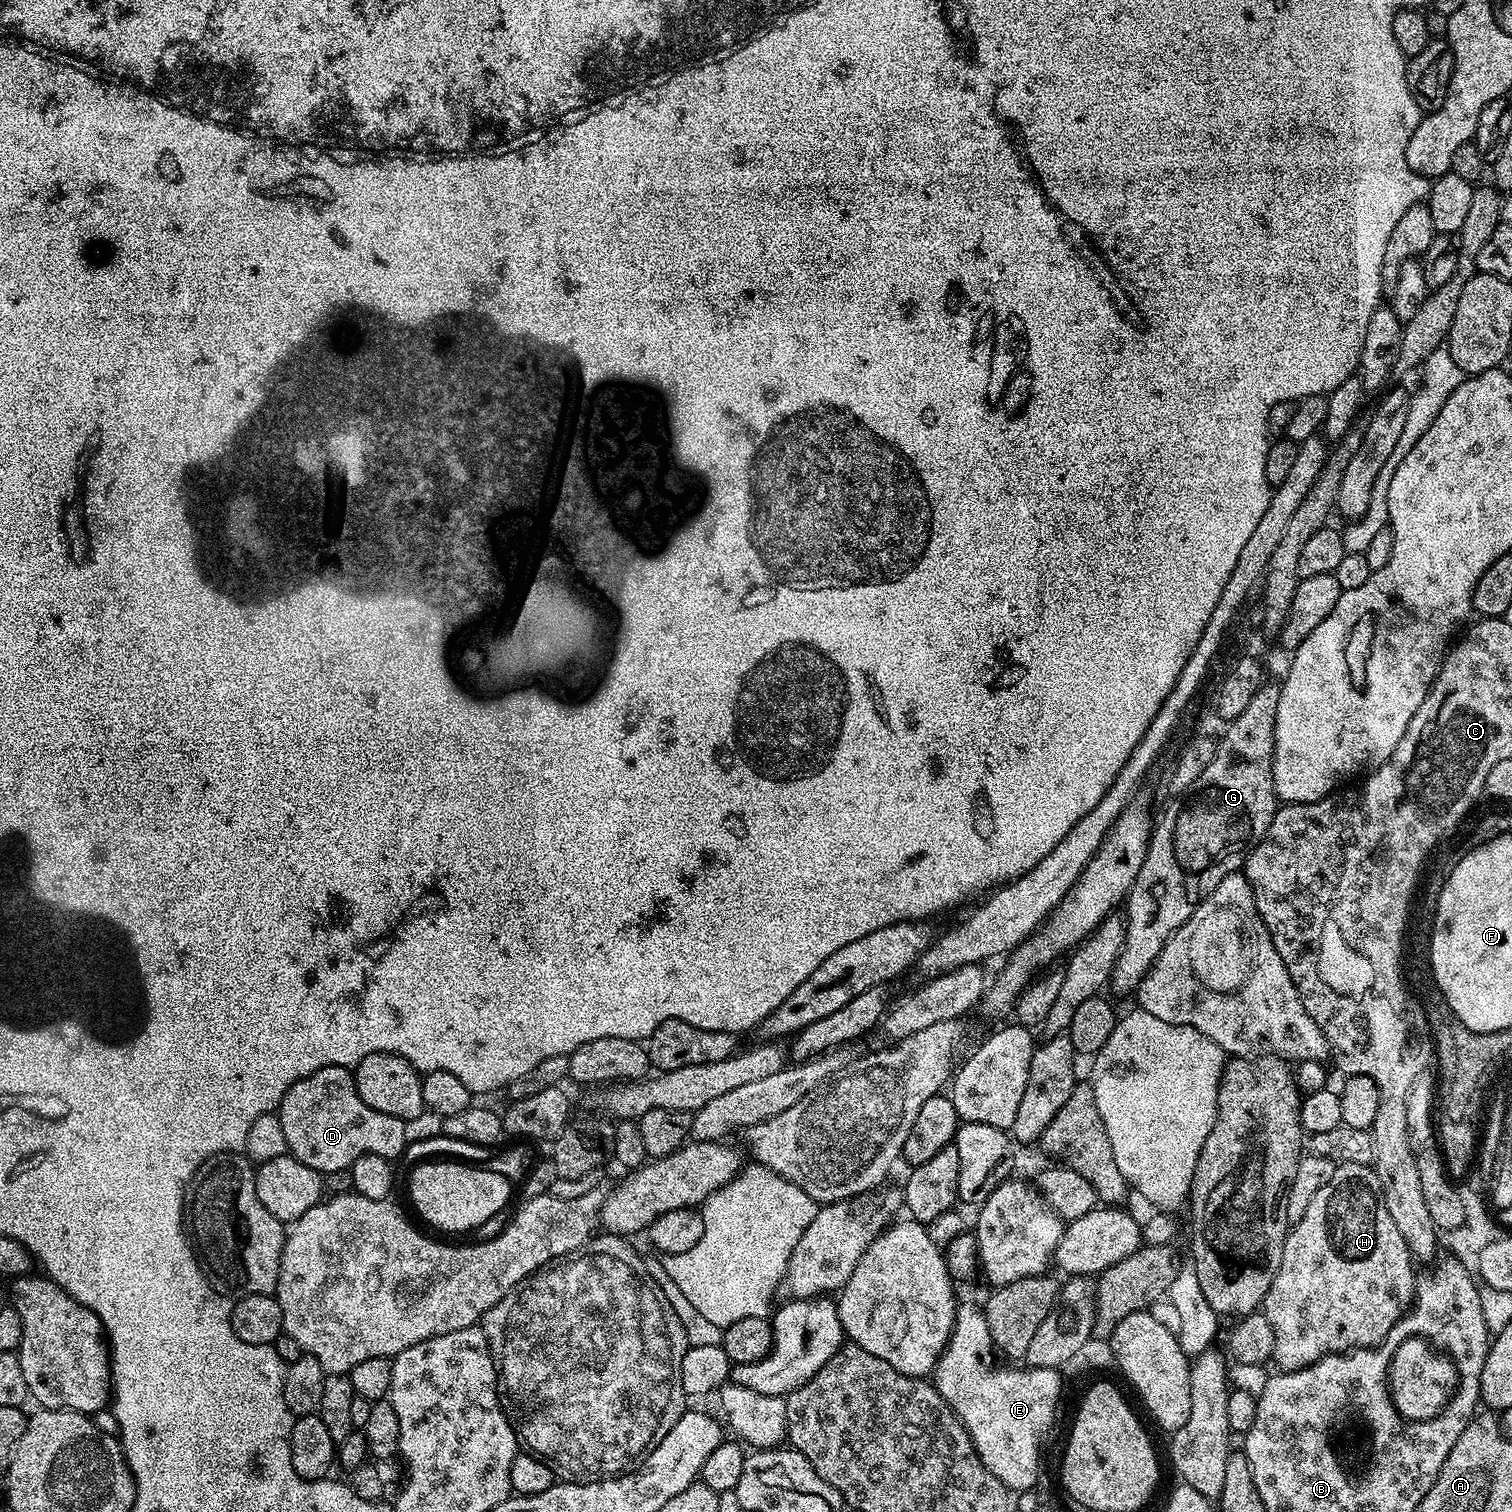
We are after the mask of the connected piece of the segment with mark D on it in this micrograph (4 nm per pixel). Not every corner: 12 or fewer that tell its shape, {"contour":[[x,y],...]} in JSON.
{"contour":[[326,1066],[290,1086],[288,1152],[321,1174],[362,1154],[395,1161],[405,1121],[366,1106],[355,1075]]}

